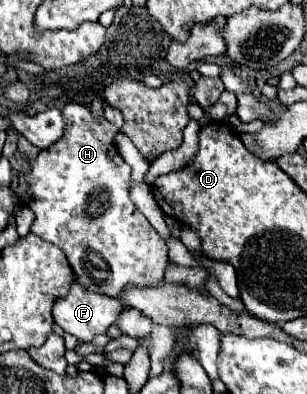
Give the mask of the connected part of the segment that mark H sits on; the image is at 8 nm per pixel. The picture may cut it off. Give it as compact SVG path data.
M68 103L62 109L62 117L66 123L64 135L52 147L40 151L36 157L28 157L20 149L16 151L16 157L30 165L26 171L28 189L20 197L20 205L30 207L36 215L32 233L64 251L76 281L86 291L120 297L126 287L158 285L168 263L168 247L130 199L130 165L124 163L114 143L118 127L104 117L94 117L88 107L78 103Z

